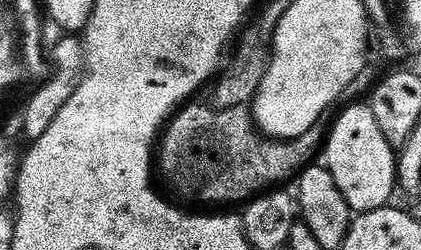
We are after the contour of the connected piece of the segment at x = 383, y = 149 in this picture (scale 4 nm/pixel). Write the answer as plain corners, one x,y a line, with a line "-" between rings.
349,103
344,108
334,119
333,126
328,126
323,142
323,164
331,171
335,187
343,191
343,199
347,199
352,212
382,209
390,204
393,185
395,189
398,184
394,146
383,139
383,131
379,131
379,123
375,123
368,104

